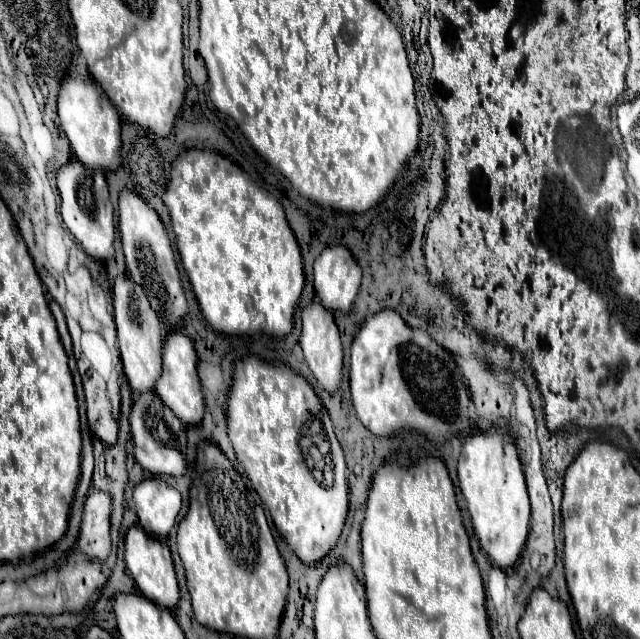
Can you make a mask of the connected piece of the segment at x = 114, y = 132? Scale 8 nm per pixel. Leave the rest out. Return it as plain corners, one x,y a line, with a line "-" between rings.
69,77
61,83
57,107
61,129
65,131
73,155
79,161
103,171
111,171
121,165
121,117
101,85
89,83
85,77

